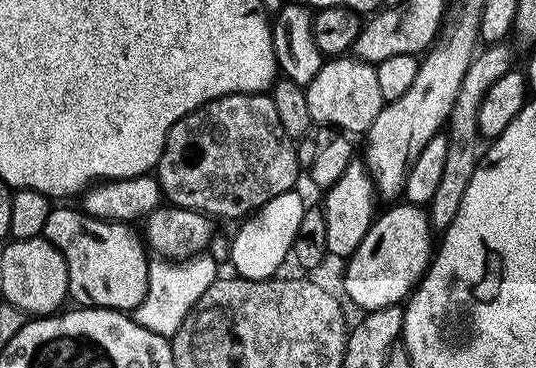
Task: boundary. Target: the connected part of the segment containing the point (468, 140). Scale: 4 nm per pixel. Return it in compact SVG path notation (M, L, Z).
M505 43L485 45L467 67L467 75L463 75L463 83L459 83L459 95L455 95L455 107L451 107L451 115L447 122L449 146L447 147L447 159L443 163L443 175L439 175L439 187L435 187L435 195L430 199L427 206L429 226L433 228L434 234L440 235L444 233L447 227L451 227L451 219L455 219L455 215L459 211L459 203L463 203L463 191L467 191L467 183L471 183L471 175L475 175L477 170L479 164L479 153L477 157L477 141L479 142L477 116L479 115L479 107L483 103L483 95L487 95L491 83L503 79L503 75L507 75L515 65L513 53L506 45Z

